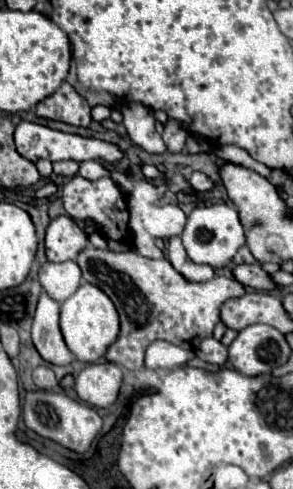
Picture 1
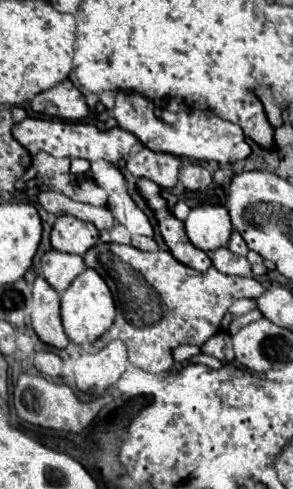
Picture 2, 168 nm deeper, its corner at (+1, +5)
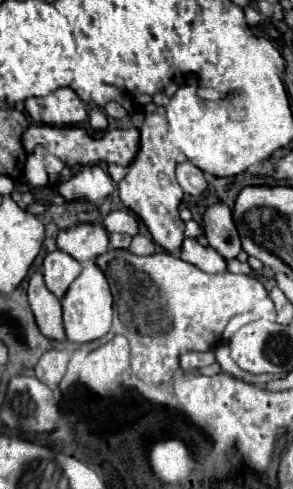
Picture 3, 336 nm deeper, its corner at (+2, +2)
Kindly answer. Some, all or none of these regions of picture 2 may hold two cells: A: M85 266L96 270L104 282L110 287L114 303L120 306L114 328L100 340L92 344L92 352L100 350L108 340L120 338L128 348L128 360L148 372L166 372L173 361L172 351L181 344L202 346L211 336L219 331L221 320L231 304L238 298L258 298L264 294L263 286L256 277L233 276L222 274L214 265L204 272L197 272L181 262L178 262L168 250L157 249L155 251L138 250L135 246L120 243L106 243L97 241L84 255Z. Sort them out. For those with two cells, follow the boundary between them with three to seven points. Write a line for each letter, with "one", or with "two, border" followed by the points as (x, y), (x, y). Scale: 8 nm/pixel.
A: one

